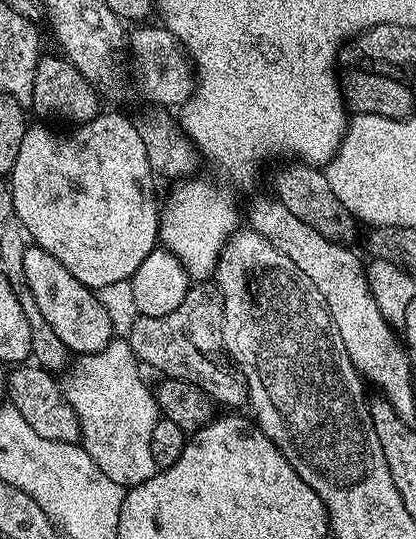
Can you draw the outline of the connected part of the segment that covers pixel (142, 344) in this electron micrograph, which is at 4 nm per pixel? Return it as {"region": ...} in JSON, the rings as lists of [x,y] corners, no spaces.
{"region":[[[192,286],[186,291],[184,302],[163,316],[138,316],[130,328],[128,341],[134,355],[143,365],[151,364],[163,377],[172,380],[192,382],[203,388],[211,401],[227,404],[227,409],[238,410],[247,403],[246,382],[232,367],[225,355],[213,356],[210,352],[198,349],[198,299],[201,287]]]}

